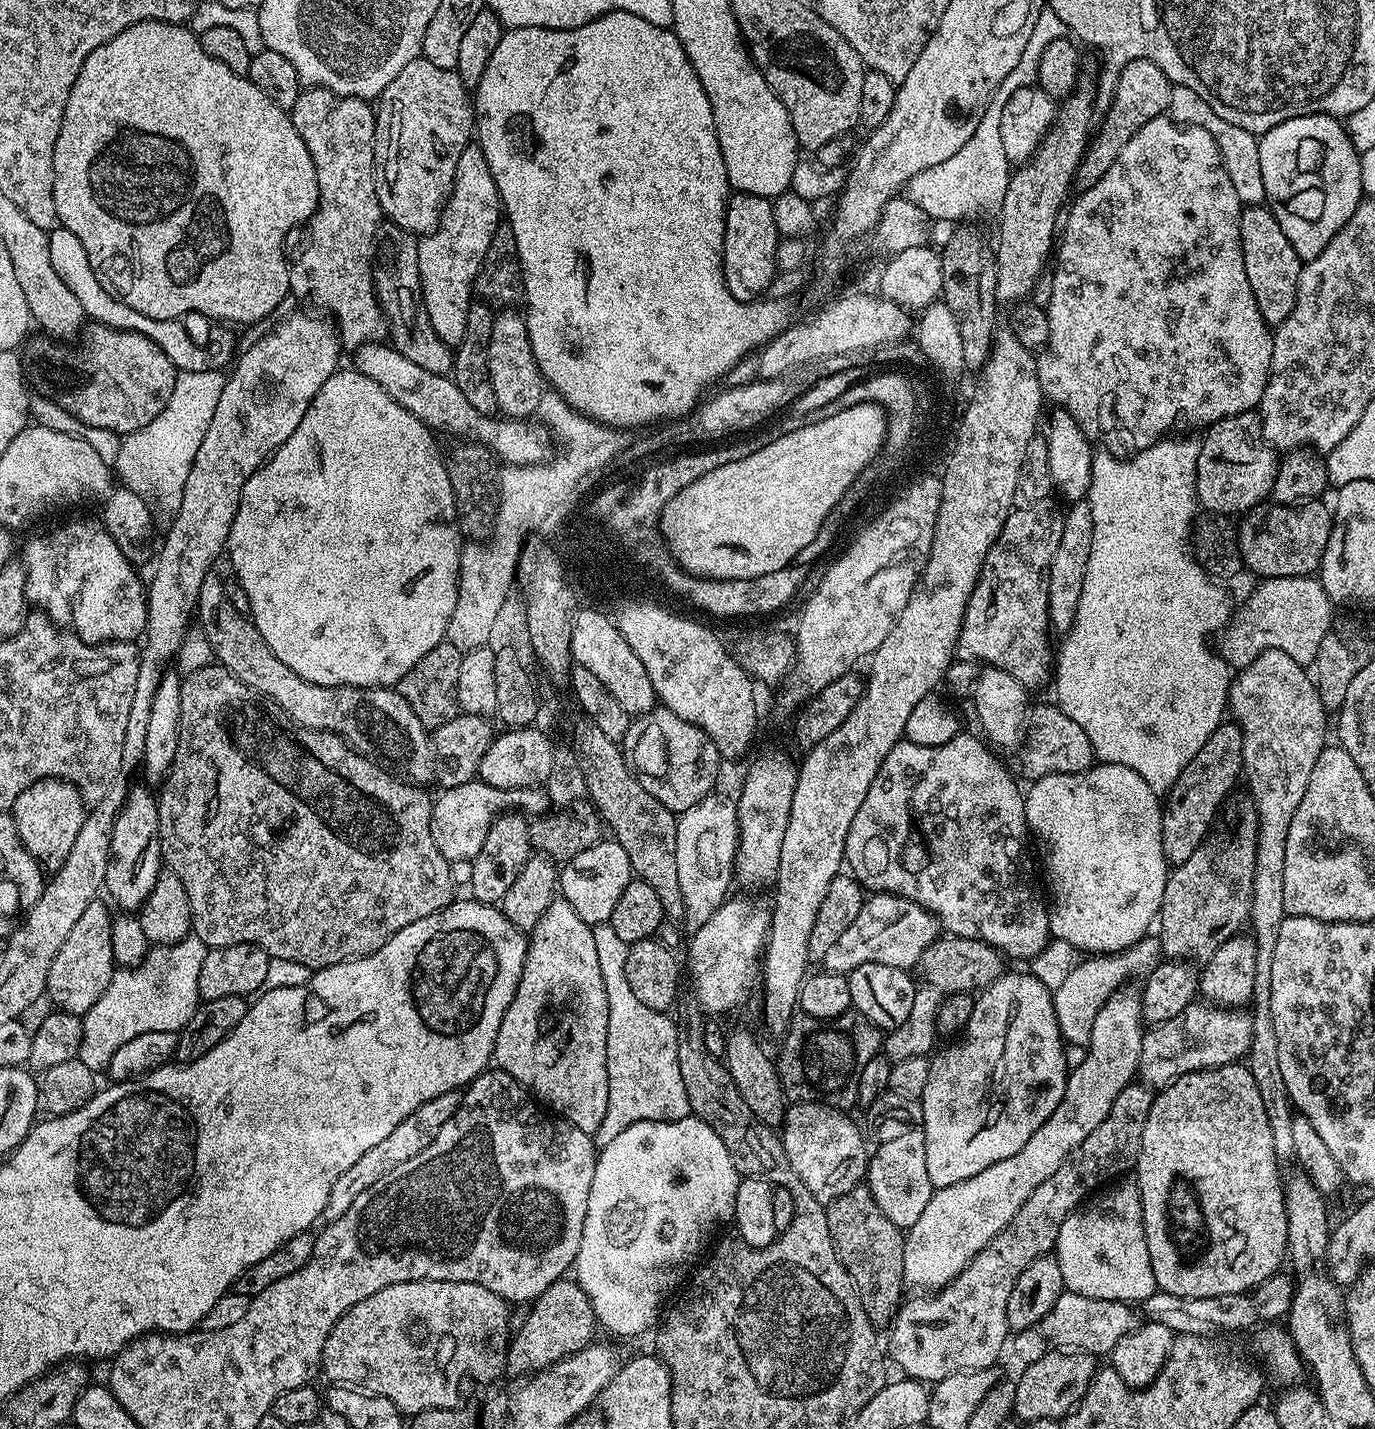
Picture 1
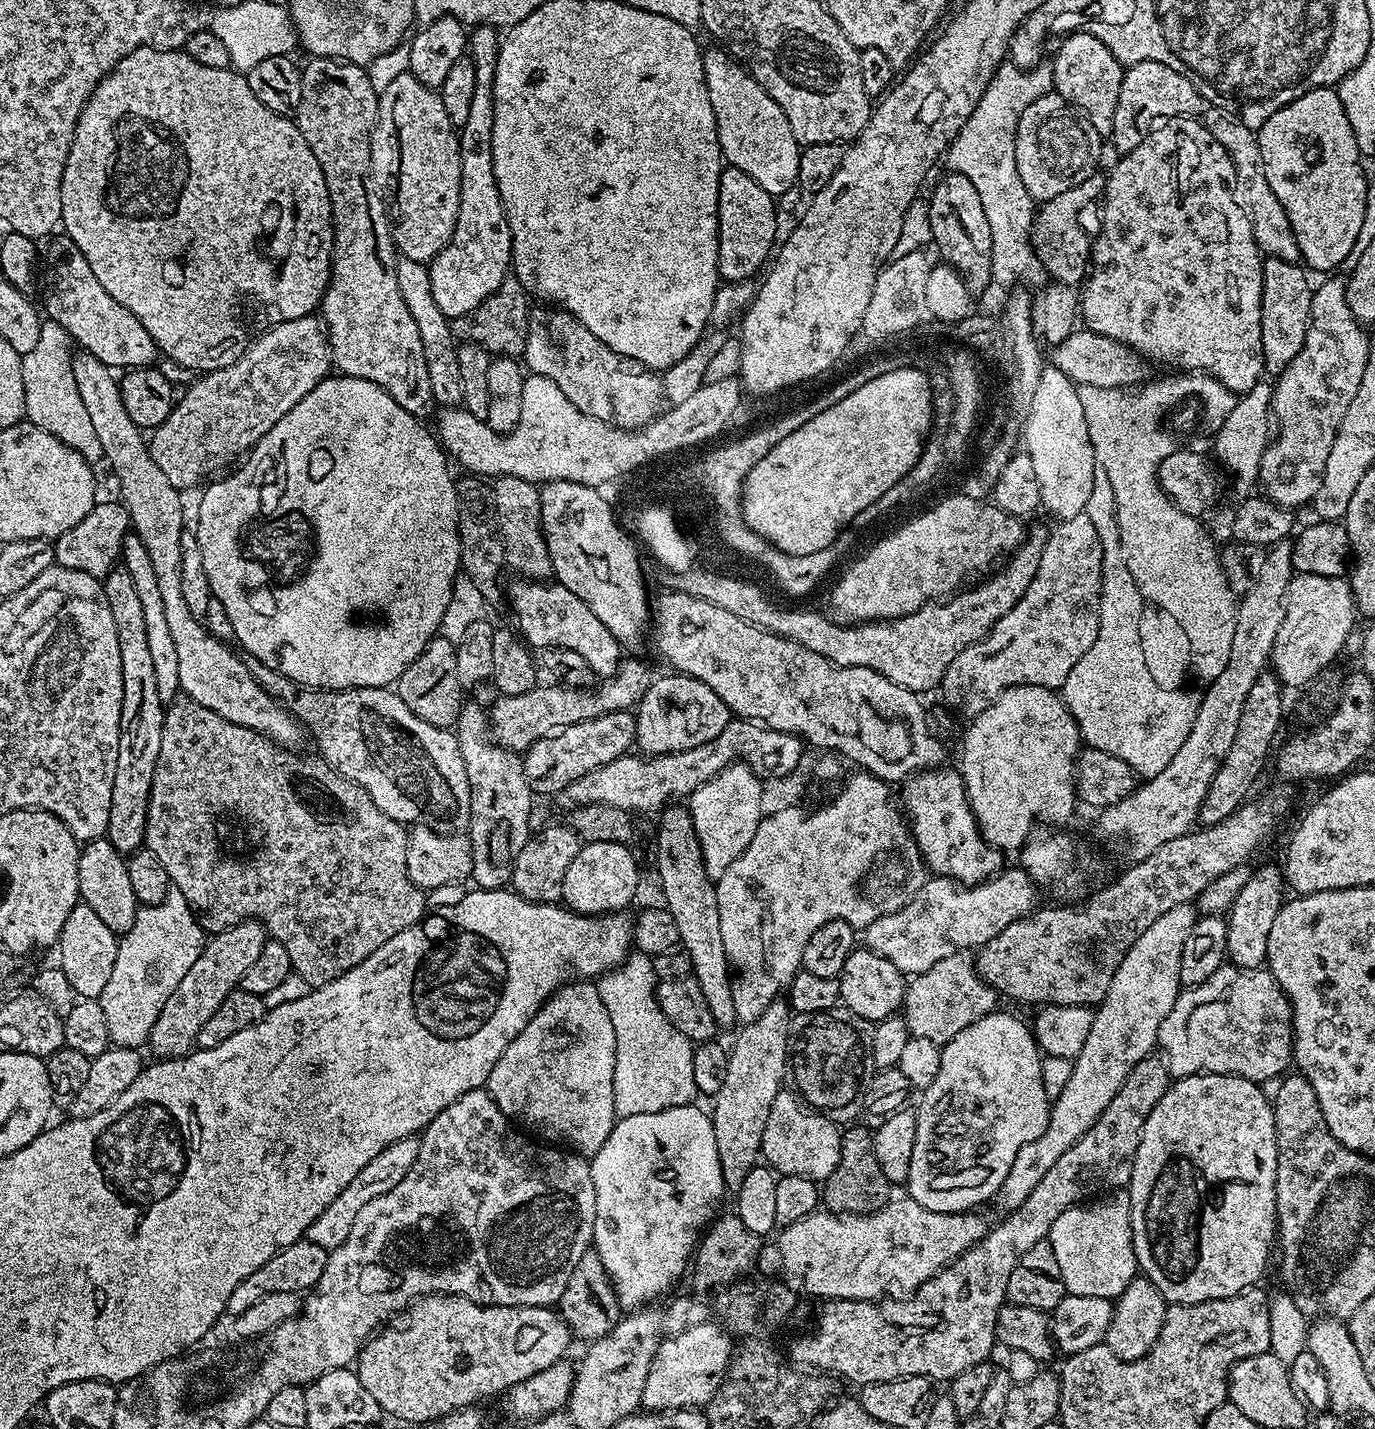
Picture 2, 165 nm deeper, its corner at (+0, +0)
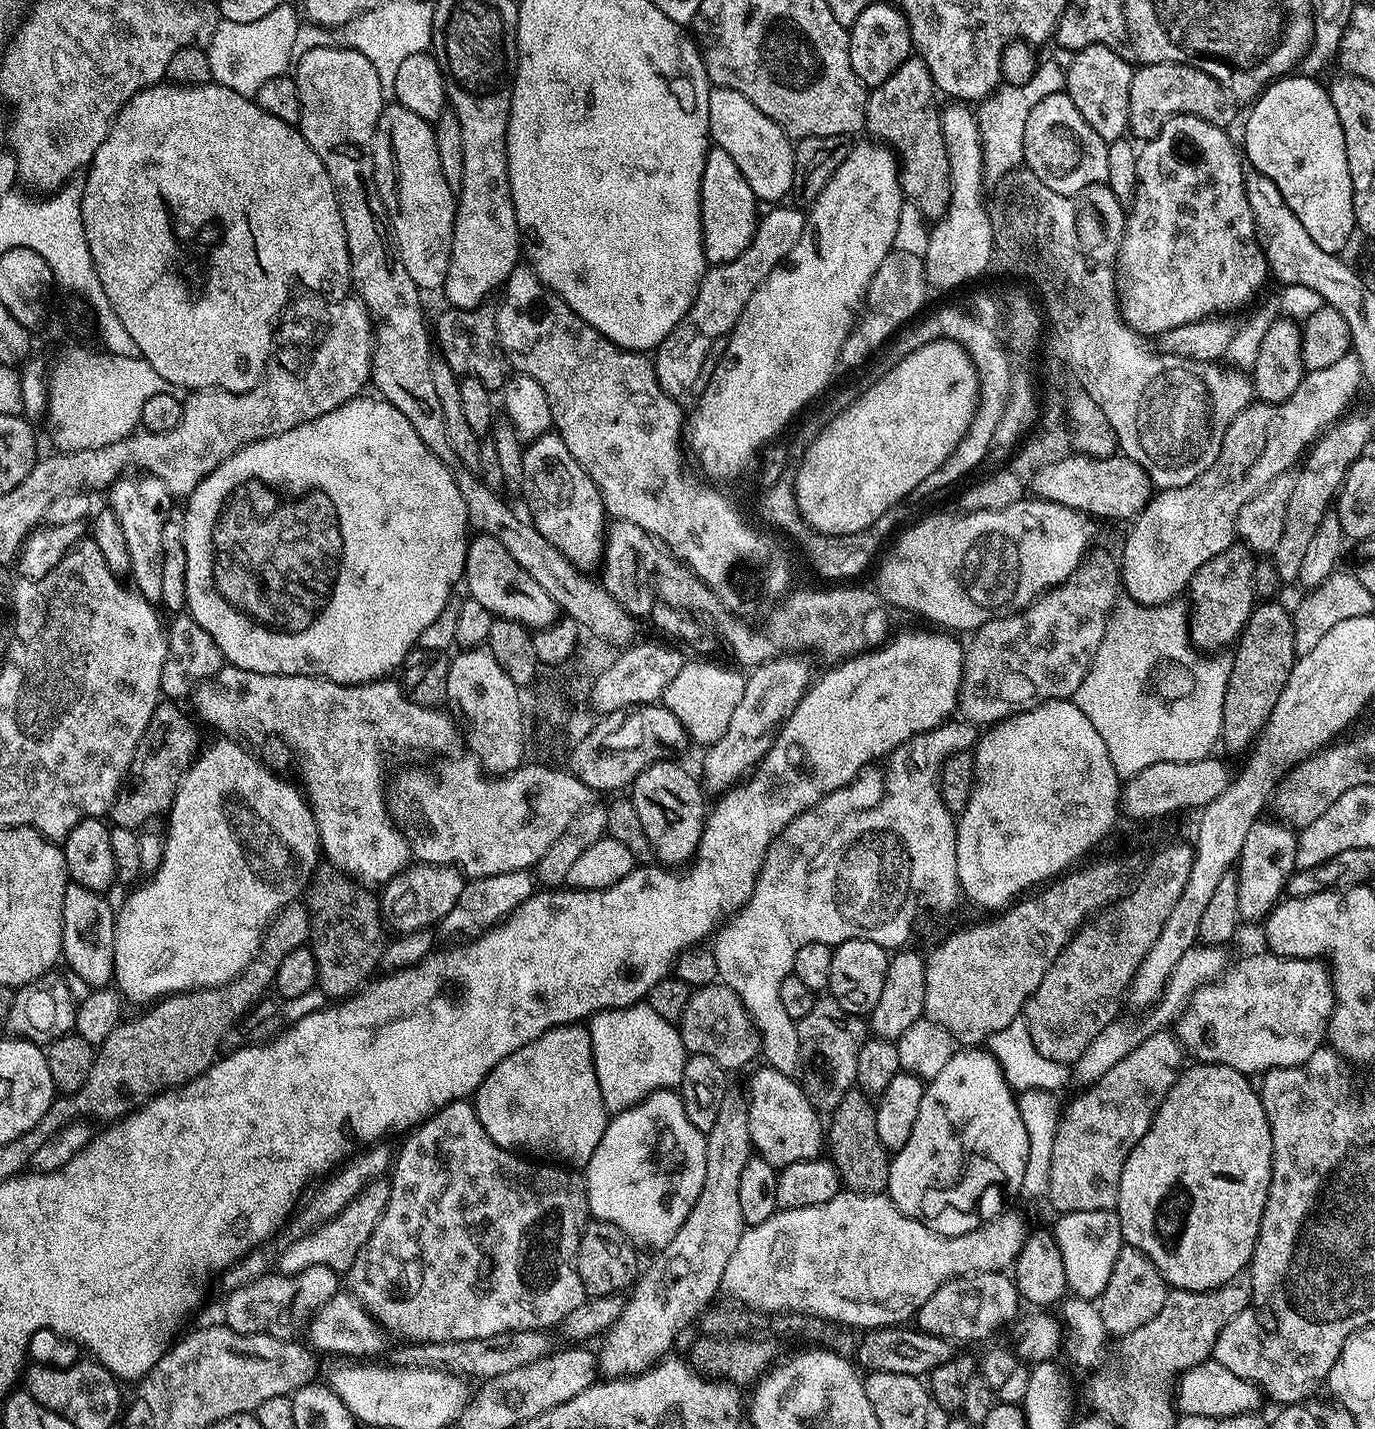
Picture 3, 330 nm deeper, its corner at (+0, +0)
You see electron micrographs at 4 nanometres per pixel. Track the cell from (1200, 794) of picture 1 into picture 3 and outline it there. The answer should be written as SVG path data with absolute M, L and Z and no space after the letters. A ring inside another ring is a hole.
M1277 602L1257 603L1244 633L1240 635L1231 653L1232 669L1226 686L1226 698L1222 710L1220 740L1228 743L1232 752L1247 753L1254 741L1268 725L1270 714L1282 698L1282 690L1290 678L1290 670L1298 659L1294 642L1293 613Z

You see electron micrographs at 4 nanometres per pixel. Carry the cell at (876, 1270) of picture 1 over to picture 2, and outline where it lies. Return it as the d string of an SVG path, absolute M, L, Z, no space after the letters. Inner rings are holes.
M845 1127L840 1138L838 1166L834 1166L834 1174L830 1174L822 1184L823 1207L845 1216L867 1216L883 1208L893 1192L893 1185L888 1183L886 1174L882 1174L882 1166L878 1166L878 1158L872 1149L872 1132L864 1128Z

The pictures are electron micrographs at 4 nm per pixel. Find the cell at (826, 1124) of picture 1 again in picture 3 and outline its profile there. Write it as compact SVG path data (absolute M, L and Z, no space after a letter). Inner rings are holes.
M761 1066L748 1084L746 1099L750 1114L750 1138L755 1155L770 1162L773 1168L779 1170L794 1162L814 1160L825 1151L826 1128L821 1113L808 1101L803 1087L793 1077Z

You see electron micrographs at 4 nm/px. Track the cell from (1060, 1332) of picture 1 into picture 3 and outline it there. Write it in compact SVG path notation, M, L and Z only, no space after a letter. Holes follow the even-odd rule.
M1007 1271L974 1272L971 1276L955 1276L938 1286L932 1297L917 1310L914 1324L926 1334L945 1336L957 1342L984 1340L1003 1320L1015 1321L1019 1308L1022 1308L1022 1301Z

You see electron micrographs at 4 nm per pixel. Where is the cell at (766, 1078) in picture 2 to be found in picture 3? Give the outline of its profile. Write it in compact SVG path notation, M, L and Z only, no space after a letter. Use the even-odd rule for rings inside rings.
M736 1090L729 1091L728 1096L722 1098L717 1121L706 1134L706 1178L702 1182L702 1194L698 1194L698 1202L694 1202L694 1210L690 1210L686 1222L682 1222L682 1230L678 1230L678 1234L670 1238L666 1247L653 1255L656 1257L653 1258L652 1265L645 1272L643 1269L639 1273L636 1283L630 1288L632 1297L629 1295L625 1299L622 1314L603 1337L604 1345L598 1348L598 1368L605 1377L636 1376L659 1364L673 1351L672 1343L679 1338L680 1331L691 1320L693 1323L717 1299L722 1274L726 1274L726 1262L730 1262L730 1254L734 1254L738 1238L742 1238L746 1227L742 1218L742 1205L738 1203L738 1185L742 1178L742 1169L753 1154L748 1101L741 1093L739 1096Z

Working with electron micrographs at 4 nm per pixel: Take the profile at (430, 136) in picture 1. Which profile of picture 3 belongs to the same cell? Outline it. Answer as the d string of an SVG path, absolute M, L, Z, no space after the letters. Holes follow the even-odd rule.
M389 103L378 118L372 139L372 161L374 190L380 199L385 202L400 200L400 212L390 216L390 235L396 257L417 288L425 293L443 289L446 270L450 270L458 196L450 190L442 175L433 125L401 104Z

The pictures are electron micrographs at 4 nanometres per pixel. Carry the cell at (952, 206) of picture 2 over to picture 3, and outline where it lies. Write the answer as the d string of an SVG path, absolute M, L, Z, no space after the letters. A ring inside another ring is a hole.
M909 58L886 82L869 91L866 106L866 132L873 141L898 154L899 167L908 171L902 176L903 187L911 203L929 222L939 220L950 206L950 158L946 154L936 96L938 89L928 67L919 58Z

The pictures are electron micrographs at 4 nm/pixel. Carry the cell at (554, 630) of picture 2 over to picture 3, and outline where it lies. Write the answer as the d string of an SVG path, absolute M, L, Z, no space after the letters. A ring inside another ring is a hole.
M473 535L468 541L468 553L464 563L463 583L468 583L467 595L474 602L482 602L486 610L490 610L493 617L512 619L514 622L522 623L529 630L548 628L556 623L558 609L554 598L506 554L506 546L498 542L498 538L489 536Z

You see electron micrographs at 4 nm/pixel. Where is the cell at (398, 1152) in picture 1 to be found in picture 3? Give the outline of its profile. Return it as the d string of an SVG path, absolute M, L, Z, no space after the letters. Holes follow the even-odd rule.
M387 1179L371 1180L333 1220L326 1220L323 1224L316 1225L312 1231L297 1235L297 1240L281 1254L279 1271L295 1274L306 1270L306 1266L330 1266L338 1274L347 1273L382 1217L391 1189L391 1183Z

